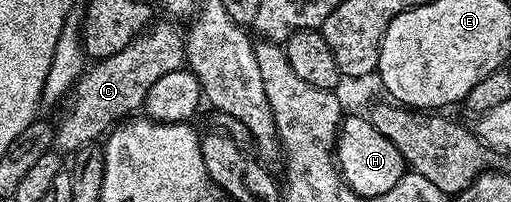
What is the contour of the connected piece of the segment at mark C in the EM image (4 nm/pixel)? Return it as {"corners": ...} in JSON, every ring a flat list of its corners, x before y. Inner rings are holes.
{"corners":[[153,23,122,50,95,61,80,75,71,97,72,109,54,128,54,144,61,153,75,154,82,148,95,145,109,129,143,109,146,94,150,94,150,86,154,86,158,78,185,67,185,33,176,25,179,23,168,23,172,24]]}

